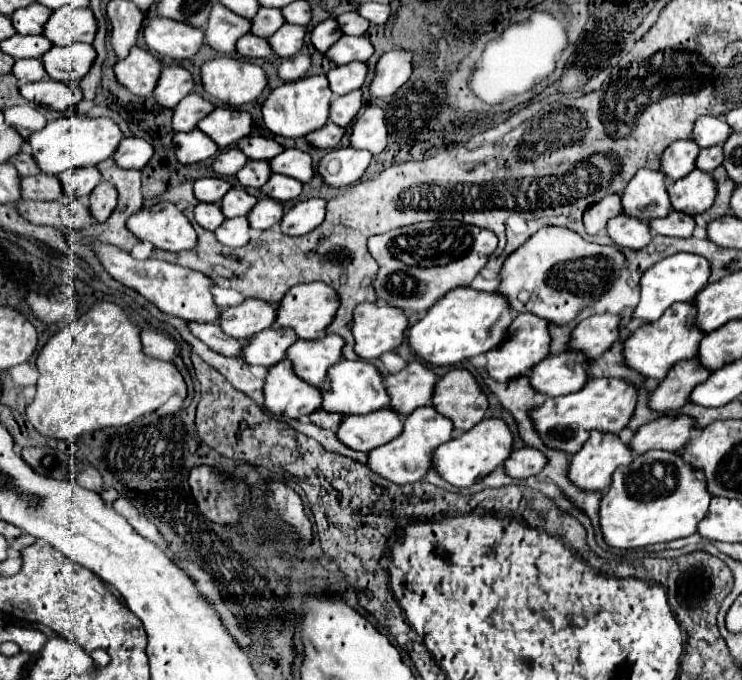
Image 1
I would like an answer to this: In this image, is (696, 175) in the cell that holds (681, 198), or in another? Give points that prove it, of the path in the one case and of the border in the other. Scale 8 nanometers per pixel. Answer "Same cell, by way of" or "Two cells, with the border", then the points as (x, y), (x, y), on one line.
Same cell, by way of (684, 199)

